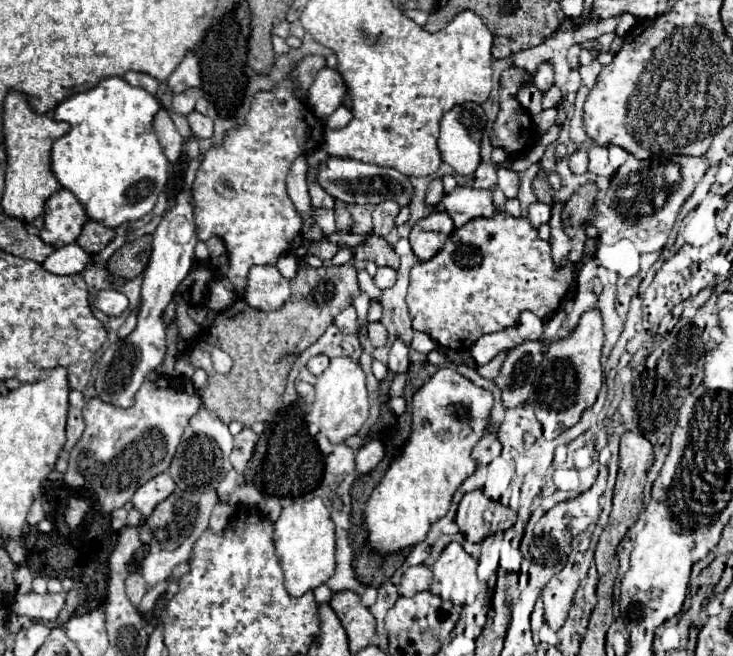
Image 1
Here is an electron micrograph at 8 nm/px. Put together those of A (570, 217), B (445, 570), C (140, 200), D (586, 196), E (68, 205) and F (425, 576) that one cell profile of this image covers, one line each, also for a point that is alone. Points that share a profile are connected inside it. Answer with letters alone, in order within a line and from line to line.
A D
B
C
E
F

